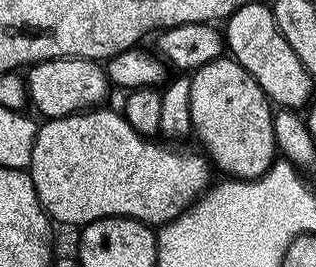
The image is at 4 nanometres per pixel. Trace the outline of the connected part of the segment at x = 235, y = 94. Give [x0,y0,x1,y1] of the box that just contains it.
[188,56,279,180]

